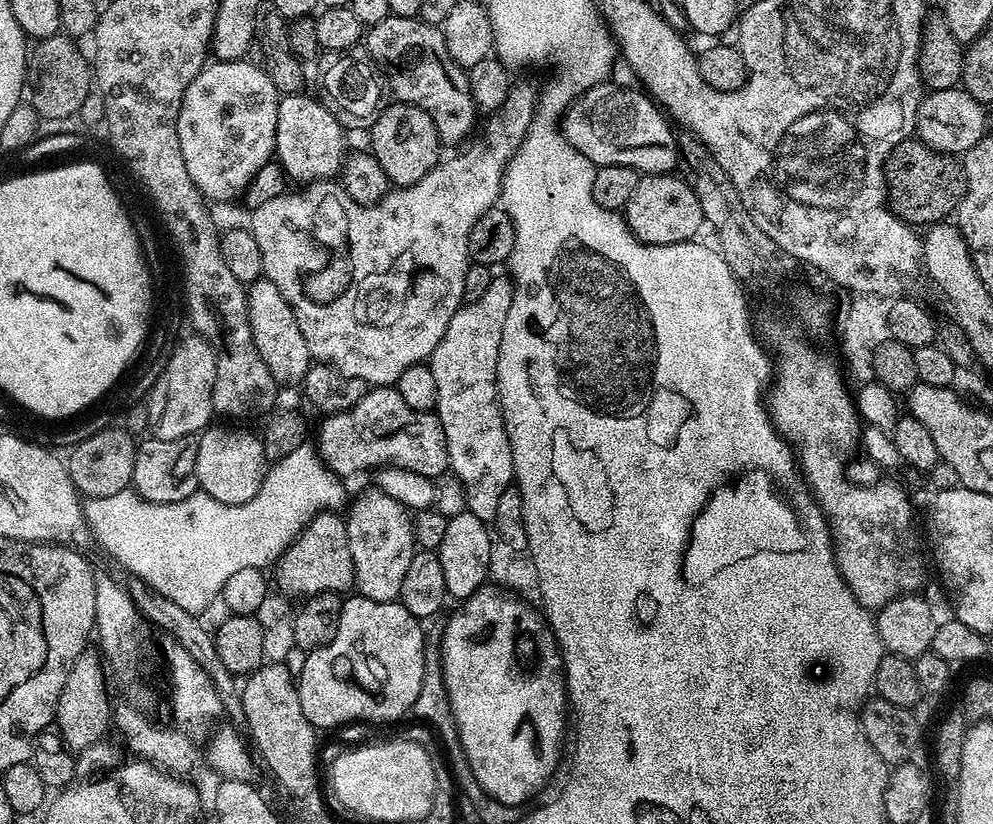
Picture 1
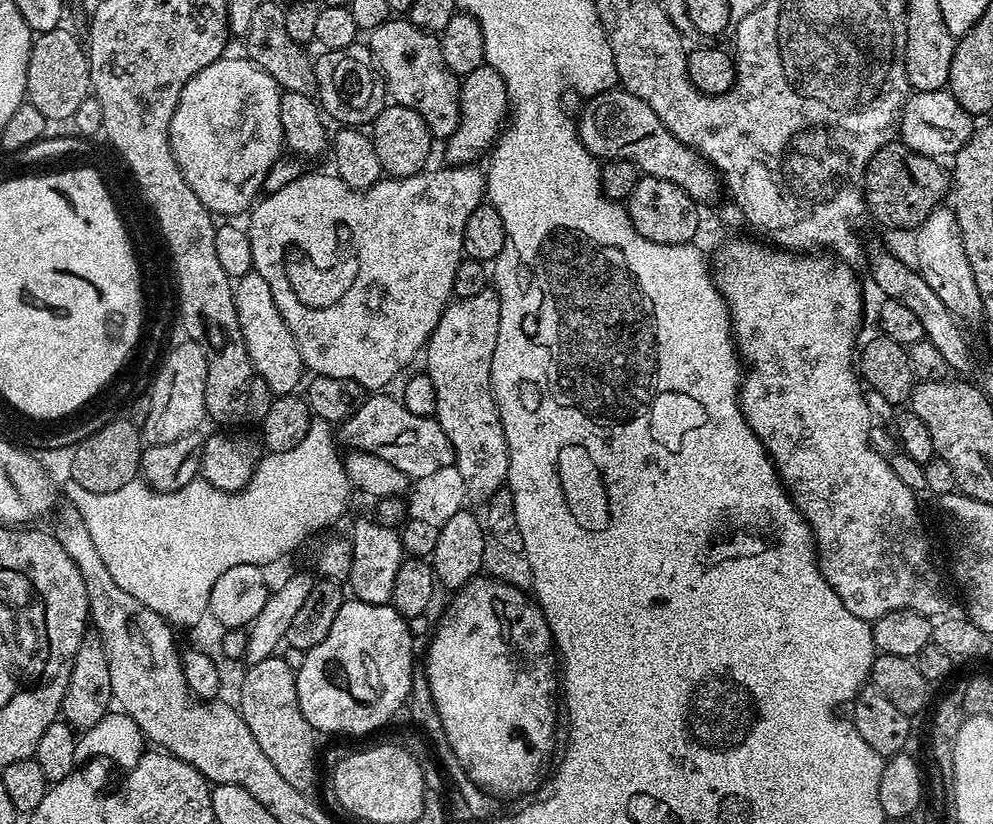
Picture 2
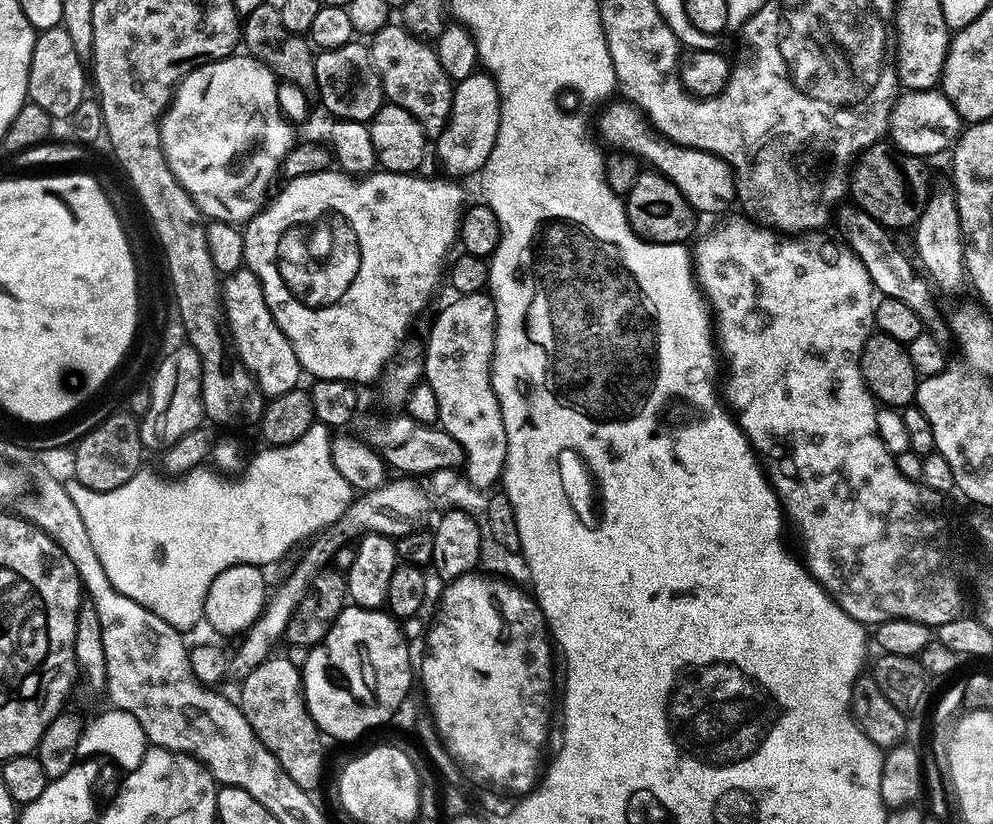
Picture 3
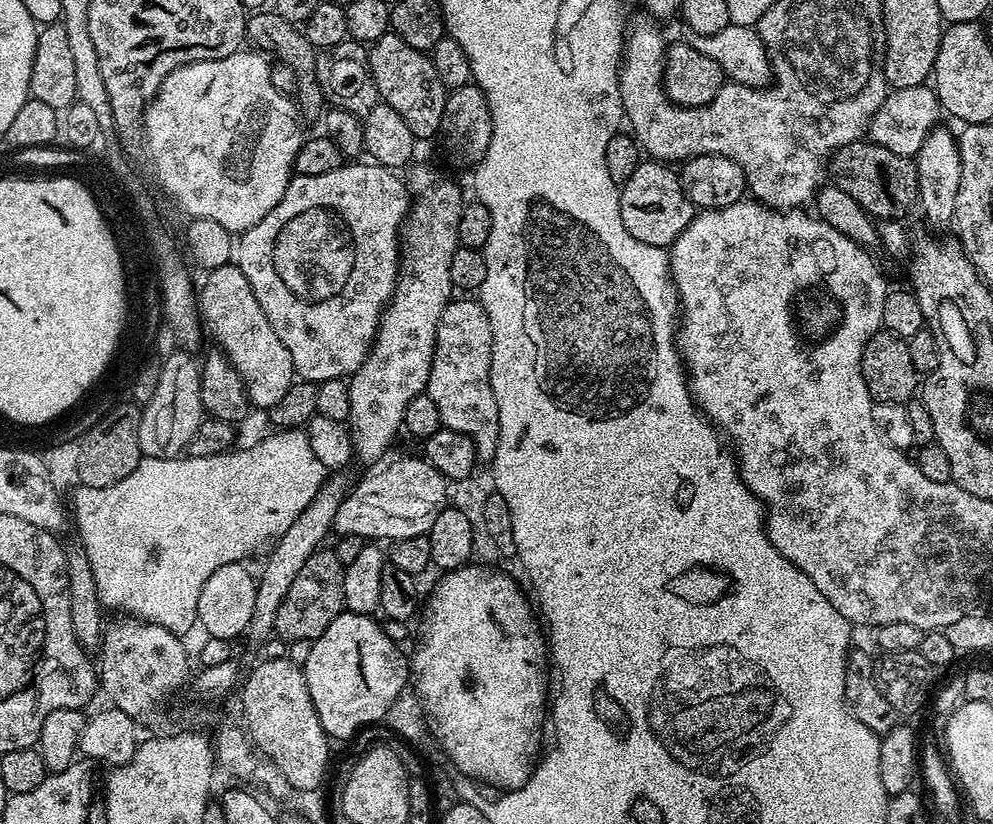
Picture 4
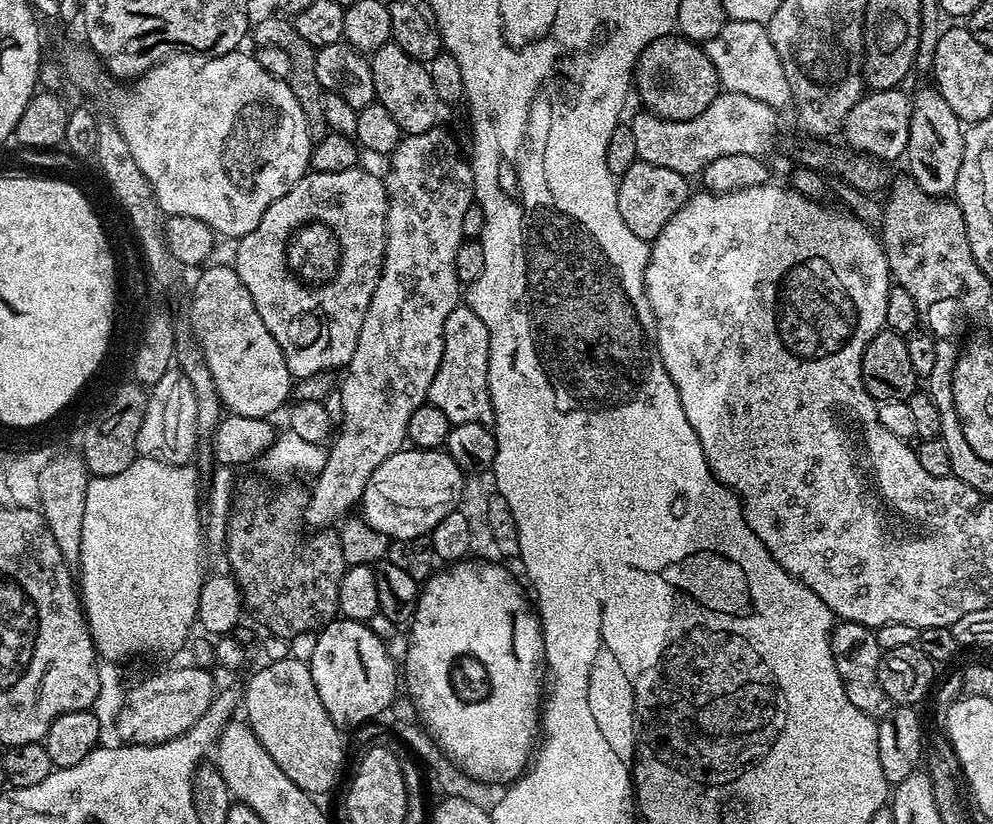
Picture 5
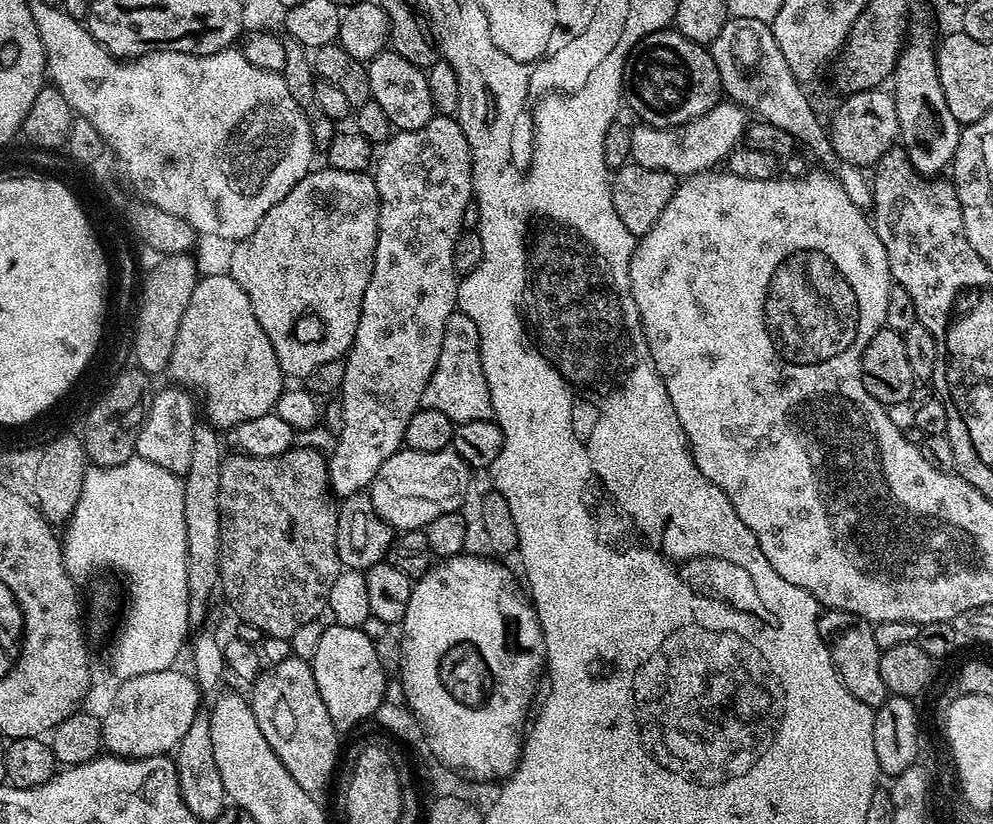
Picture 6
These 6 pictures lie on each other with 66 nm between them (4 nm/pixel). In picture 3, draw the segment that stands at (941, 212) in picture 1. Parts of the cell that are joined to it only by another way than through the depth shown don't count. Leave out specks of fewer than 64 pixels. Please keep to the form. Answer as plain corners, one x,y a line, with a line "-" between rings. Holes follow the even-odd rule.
891,143
873,144
860,153
850,169
851,203
886,229
911,229
918,222
928,201
930,183
928,184
928,172
924,169
924,164
921,157
905,156

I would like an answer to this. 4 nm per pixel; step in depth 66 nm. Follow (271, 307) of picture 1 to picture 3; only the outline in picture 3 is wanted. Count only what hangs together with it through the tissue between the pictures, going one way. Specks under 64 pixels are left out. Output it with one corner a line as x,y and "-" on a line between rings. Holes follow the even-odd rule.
241,266
236,272
229,272
223,277
220,298
224,309
226,331
234,345
234,351
240,361
248,367
248,373
256,379
265,397
273,398
286,394
301,383
302,369
294,354
294,346
282,334
278,322
266,306
264,287
260,279
247,266

